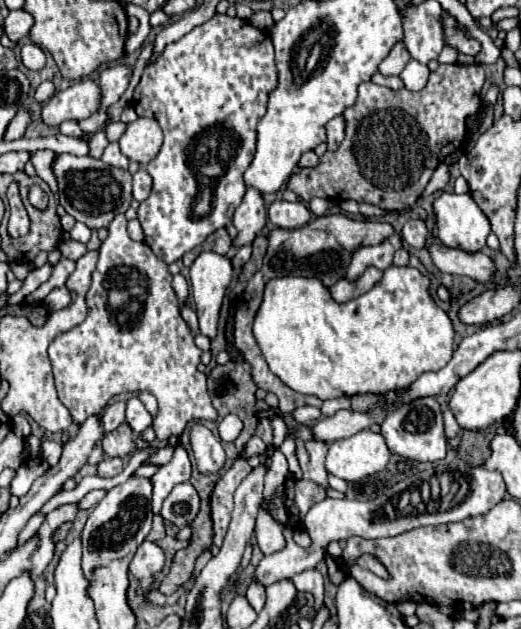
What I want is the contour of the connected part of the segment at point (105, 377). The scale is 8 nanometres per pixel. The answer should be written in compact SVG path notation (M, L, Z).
M118 214L108 228L108 238L100 246L98 266L92 272L92 284L86 294L86 320L80 326L56 336L48 348L48 356L52 360L58 398L70 410L76 424L82 424L88 416L102 412L108 400L118 394L148 390L158 400L158 416L152 428L156 436L164 440L170 436L180 436L192 418L216 420L218 414L210 404L206 374L198 371L202 350L198 350L194 344L194 336L180 316L180 304L176 292L172 290L172 274L168 272L168 264L158 260L158 256L154 256L150 246L144 242L134 242L126 232L126 224L126 216Z

